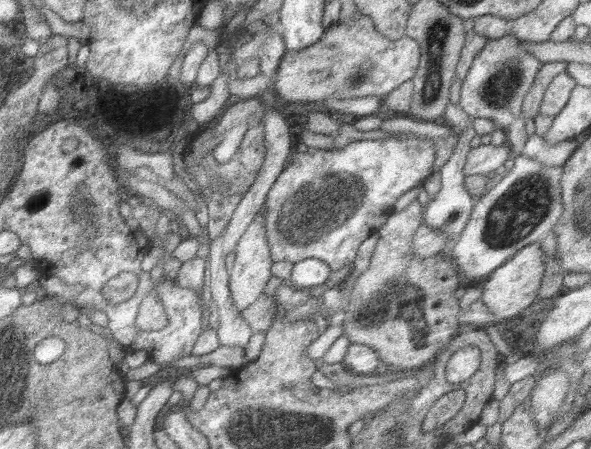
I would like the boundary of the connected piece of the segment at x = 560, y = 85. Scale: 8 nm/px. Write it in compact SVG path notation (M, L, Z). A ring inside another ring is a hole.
M559 73L553 77L553 81L547 85L545 95L541 99L541 107L539 107L539 115L543 117L551 117L555 119L557 113L561 113L561 109L565 107L565 103L569 101L569 95L573 91L575 83L567 73Z

